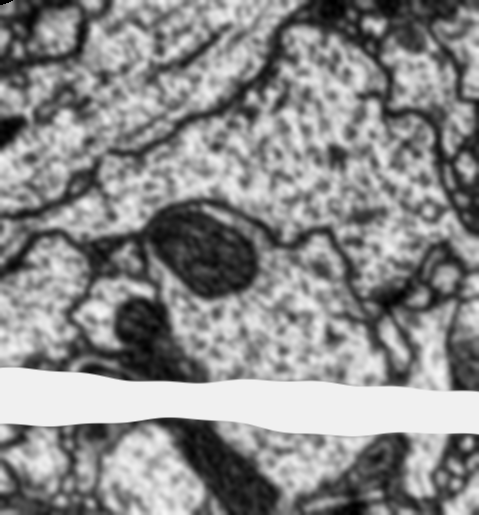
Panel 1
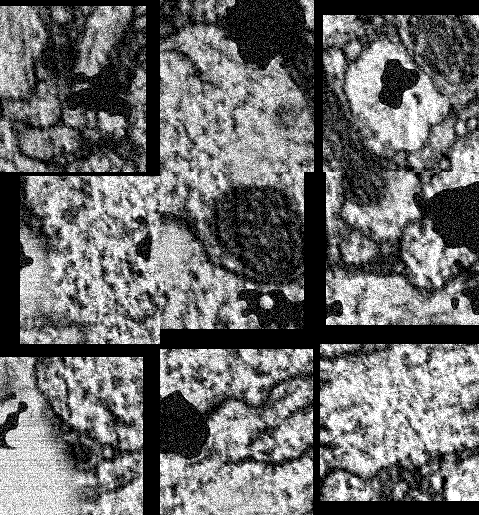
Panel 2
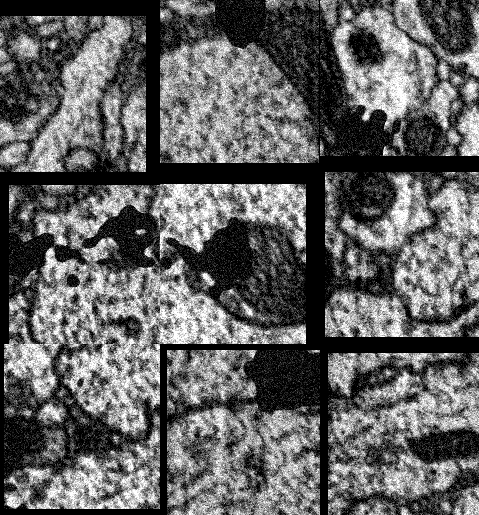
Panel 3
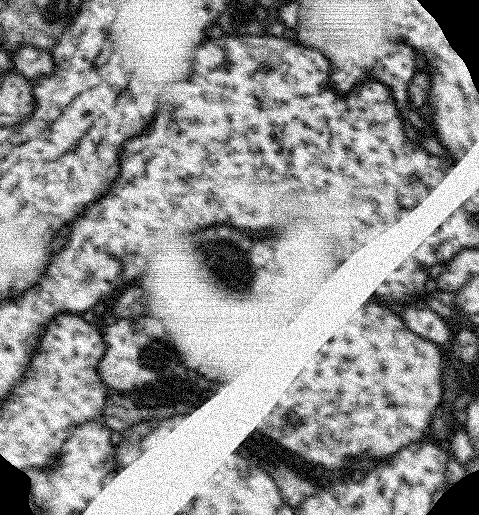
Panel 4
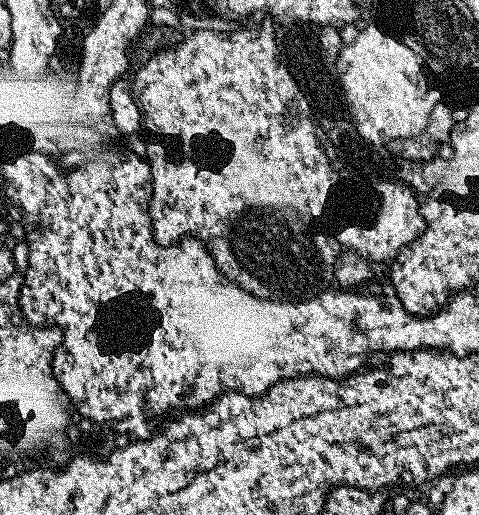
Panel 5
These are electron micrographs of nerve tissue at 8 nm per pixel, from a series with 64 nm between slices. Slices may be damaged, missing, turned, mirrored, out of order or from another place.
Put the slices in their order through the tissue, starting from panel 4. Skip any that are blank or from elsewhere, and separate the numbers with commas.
4, 2, 5, 1, 3

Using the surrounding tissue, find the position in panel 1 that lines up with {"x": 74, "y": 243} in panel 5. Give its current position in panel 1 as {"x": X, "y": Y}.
{"x": 402, "y": 206}

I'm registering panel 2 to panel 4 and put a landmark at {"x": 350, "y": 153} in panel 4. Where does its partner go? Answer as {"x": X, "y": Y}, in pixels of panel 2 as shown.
{"x": 104, "y": 262}

